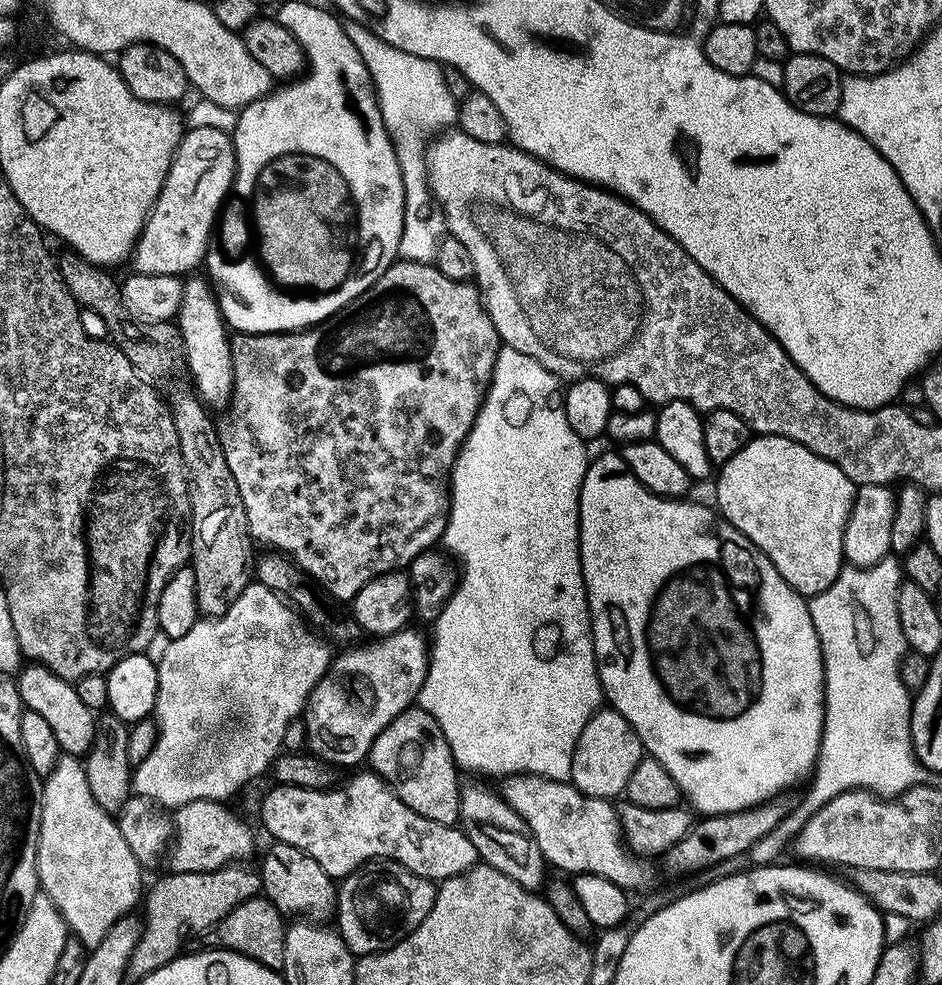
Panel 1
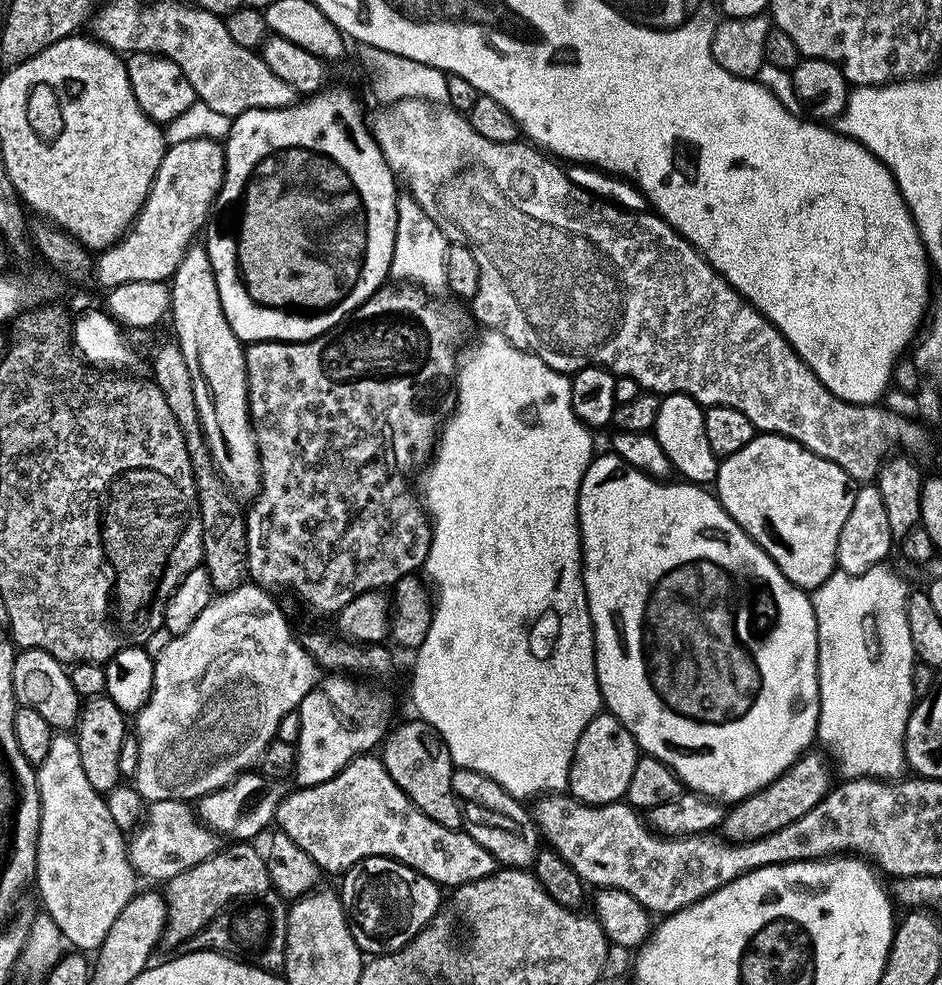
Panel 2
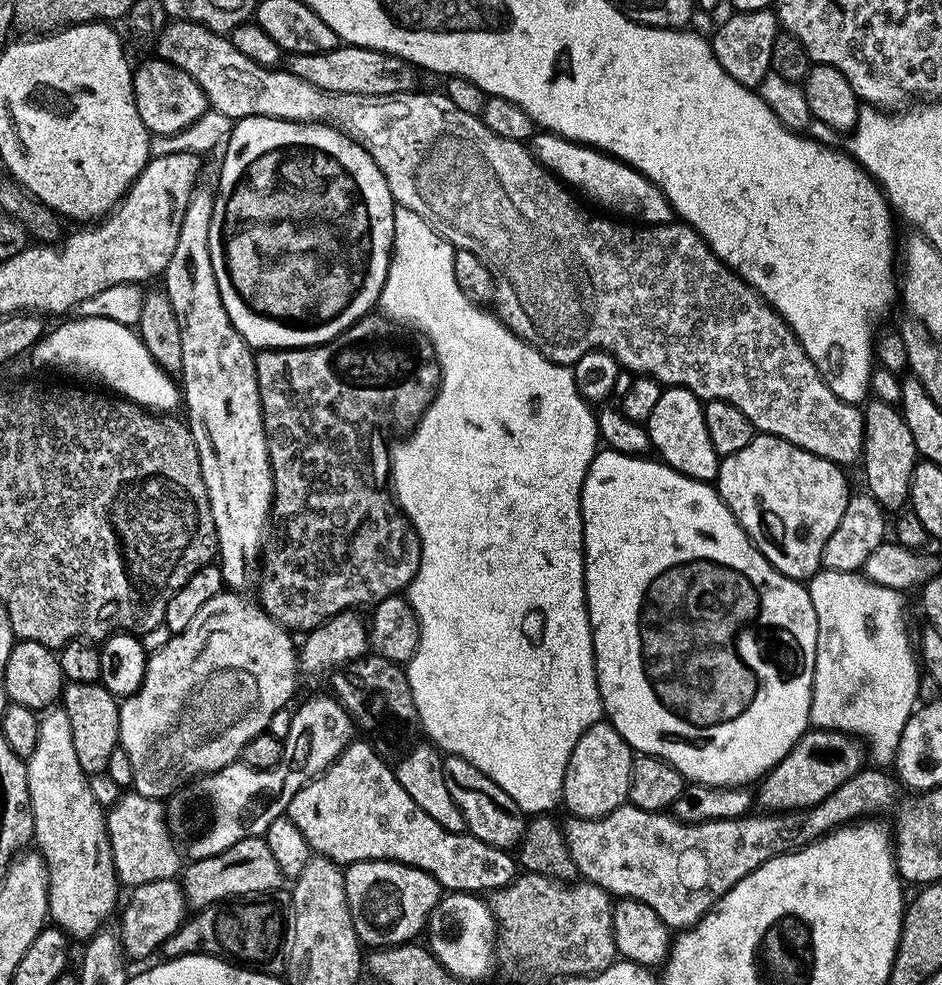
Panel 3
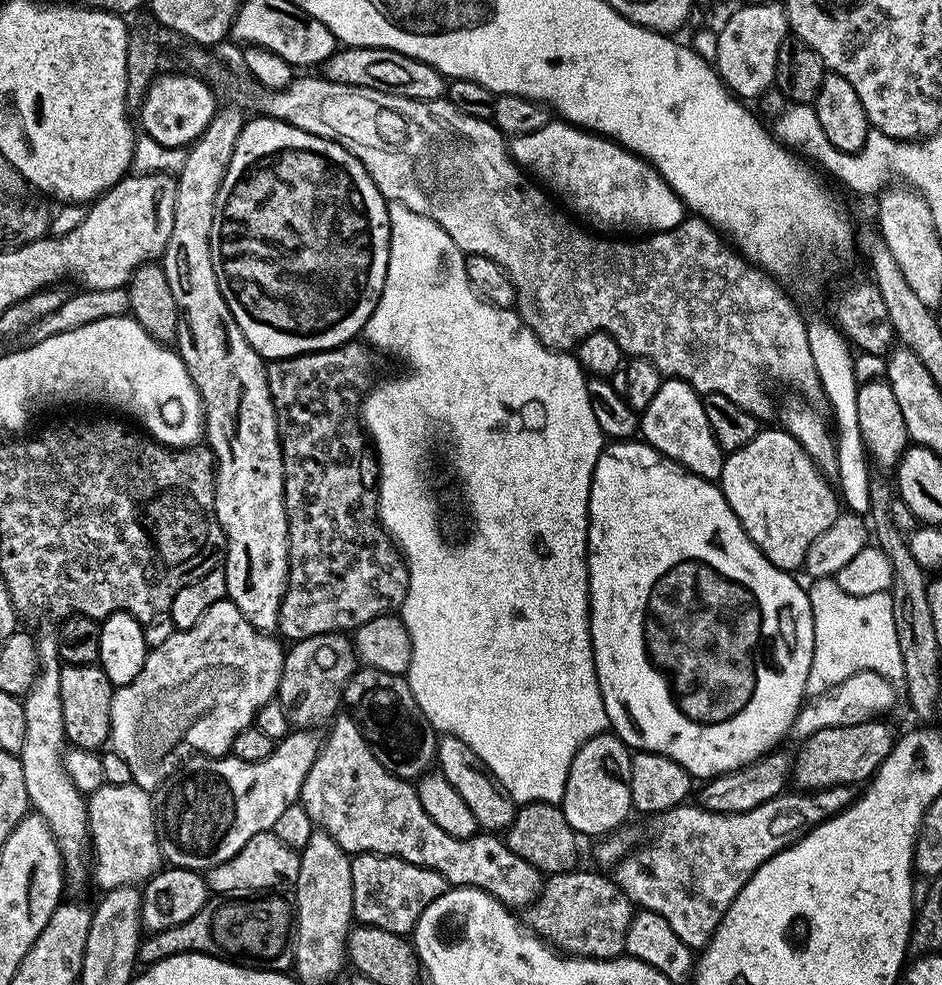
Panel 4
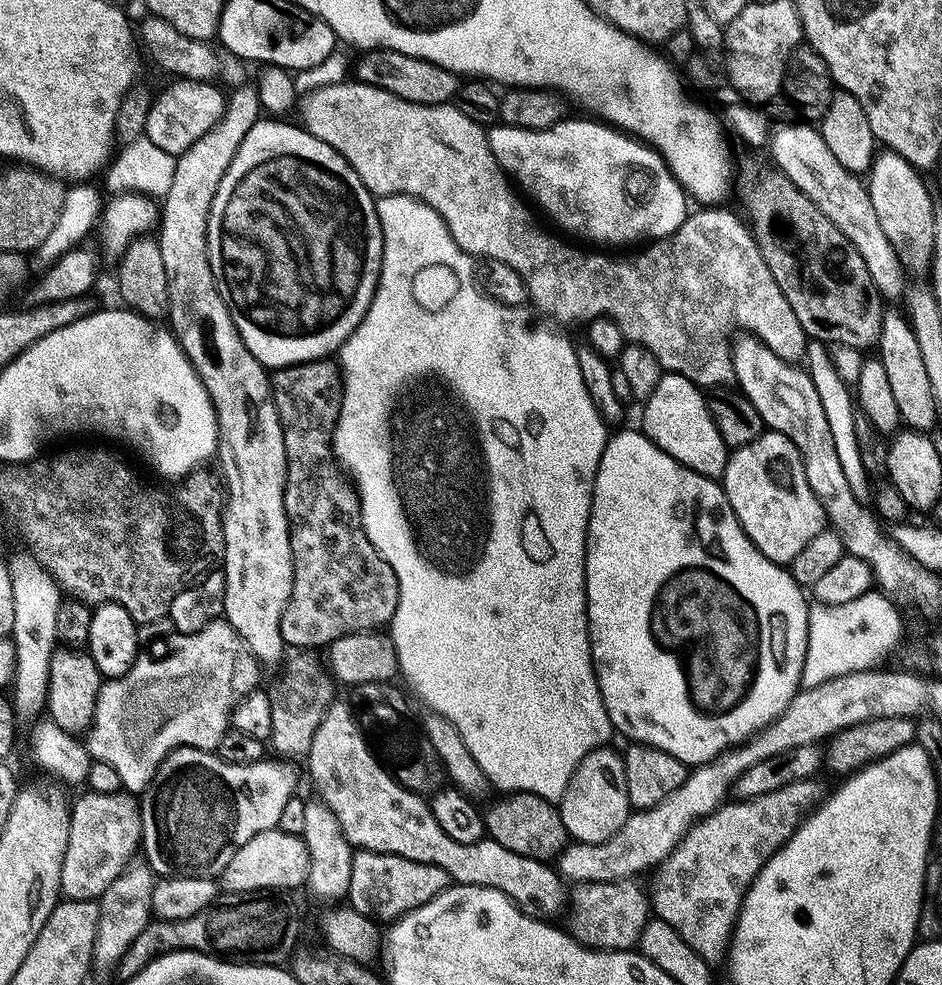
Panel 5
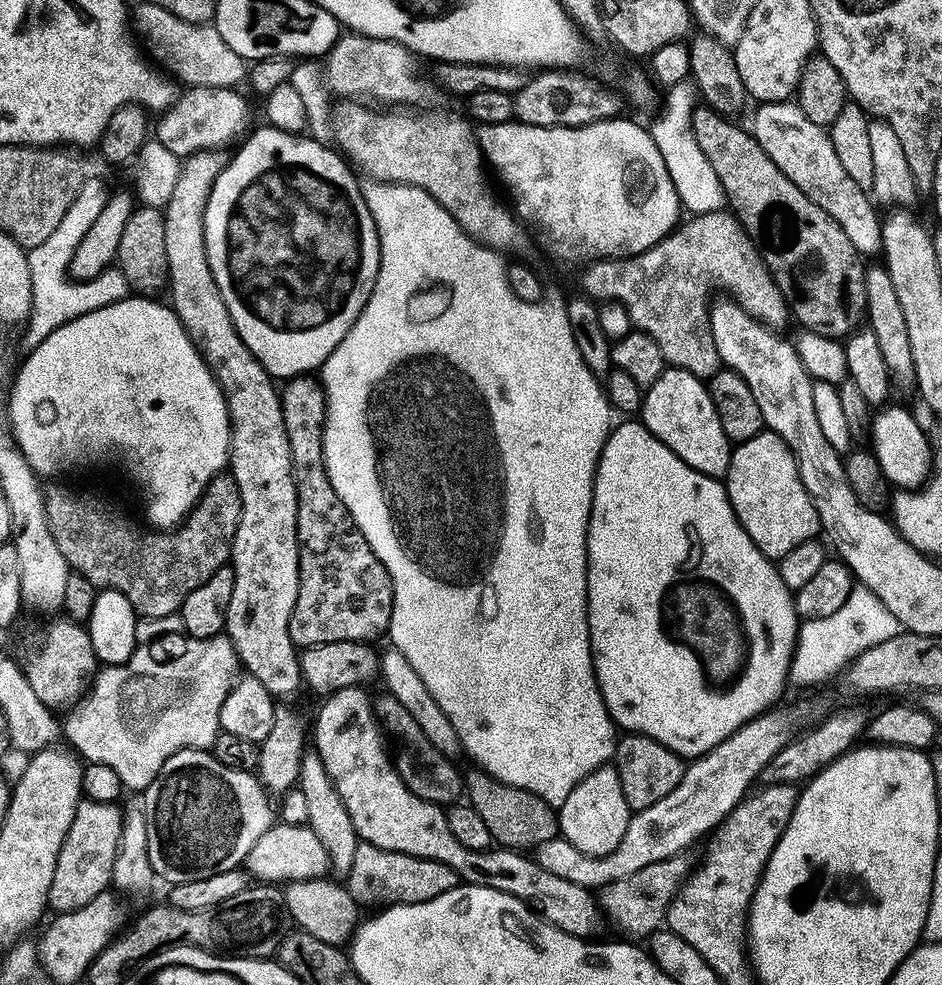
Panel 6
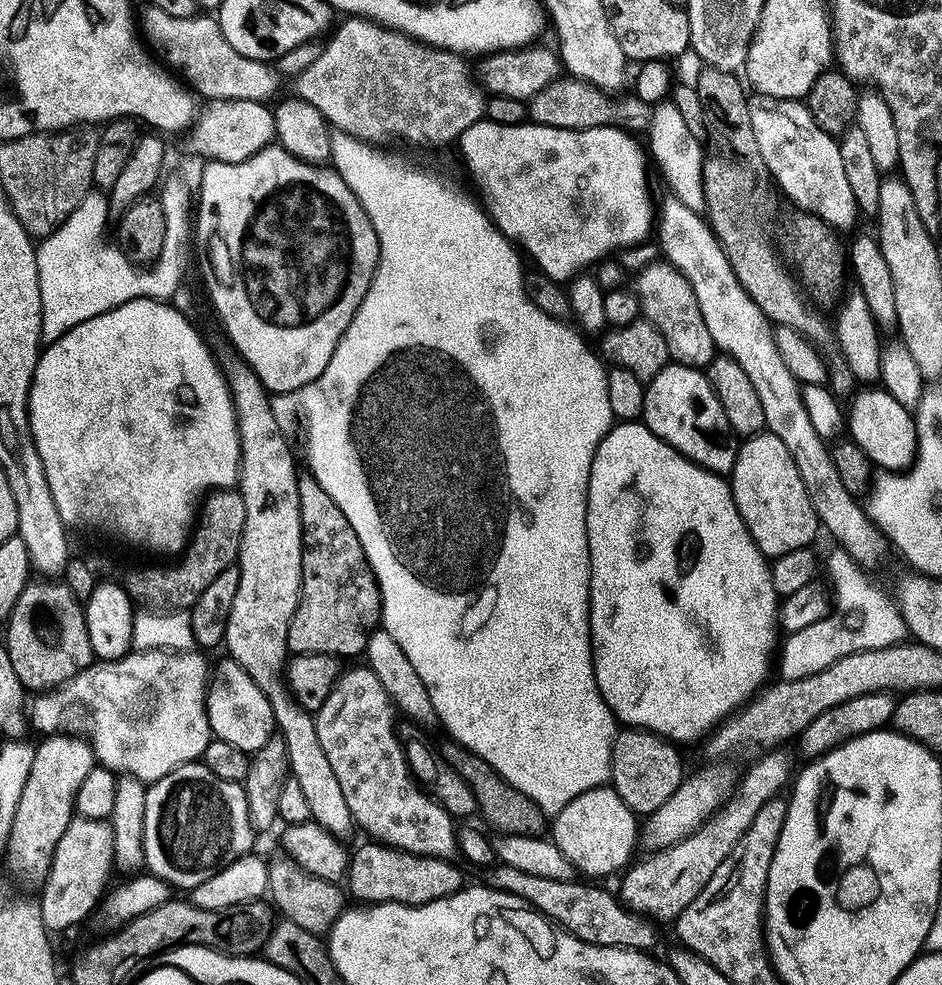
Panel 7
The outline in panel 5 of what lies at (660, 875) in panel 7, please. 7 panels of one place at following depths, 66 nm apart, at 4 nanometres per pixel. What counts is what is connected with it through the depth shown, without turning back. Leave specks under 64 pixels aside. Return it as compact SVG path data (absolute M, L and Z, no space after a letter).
M631 879L575 885L571 889L570 907L566 912L567 931L580 944L587 948L597 948L599 952L635 949L650 918L649 893L645 889L643 892L636 883L635 879Z

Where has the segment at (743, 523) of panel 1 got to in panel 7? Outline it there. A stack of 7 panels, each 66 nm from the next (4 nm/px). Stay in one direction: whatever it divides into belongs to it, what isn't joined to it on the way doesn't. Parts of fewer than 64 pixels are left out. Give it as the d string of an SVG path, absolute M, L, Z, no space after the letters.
M757 432L737 447L730 483L738 514L765 558L809 547L816 531L821 531L822 525L802 482L802 474L798 474L798 466L794 466L794 458L790 458L790 450L786 450L782 438L772 432Z

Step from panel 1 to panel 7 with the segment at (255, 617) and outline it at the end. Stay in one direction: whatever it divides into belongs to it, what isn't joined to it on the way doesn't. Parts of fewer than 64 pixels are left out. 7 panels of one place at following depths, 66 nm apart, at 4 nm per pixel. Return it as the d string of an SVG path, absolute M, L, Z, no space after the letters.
M162 648L146 649L144 651L133 650L121 660L96 660L89 668L84 668L74 678L65 680L63 684L57 684L55 688L45 691L32 704L30 710L31 727L37 728L40 734L83 734L92 746L92 752L97 761L103 767L111 769L116 774L133 776L143 782L145 786L152 784L158 778L170 774L180 764L190 764L199 761L203 757L210 739L208 727L208 711L204 709L204 697L208 690L210 679L210 664L204 661L205 653L200 650L165 650Z

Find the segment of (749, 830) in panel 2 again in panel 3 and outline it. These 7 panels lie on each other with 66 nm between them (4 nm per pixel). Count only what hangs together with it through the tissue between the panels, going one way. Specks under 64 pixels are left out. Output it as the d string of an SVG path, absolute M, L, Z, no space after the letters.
M816 726L805 732L786 758L779 760L771 772L759 781L760 793L755 793L754 800L757 805L764 807L761 809L765 813L783 814L813 808L818 802L830 798L830 794L834 794L842 782L861 772L866 764L866 752L861 741L847 731L832 730L828 726Z

